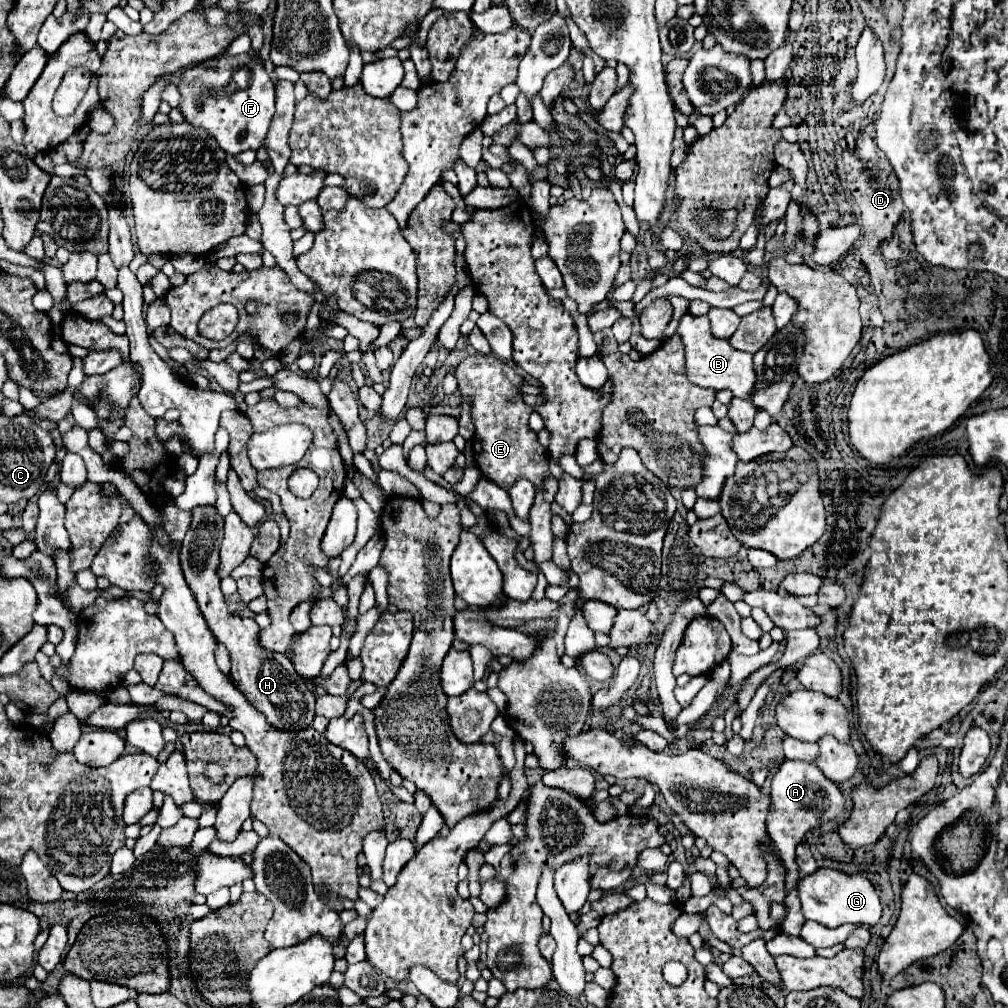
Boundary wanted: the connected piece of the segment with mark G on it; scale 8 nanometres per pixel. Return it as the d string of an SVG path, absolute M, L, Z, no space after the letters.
M819 868L817 872L799 880L797 892L799 892L803 916L807 920L825 924L827 928L839 928L845 922L875 926L883 912L883 906L879 902L879 894L877 894L875 886L865 876L859 876L859 874L847 876L839 870Z

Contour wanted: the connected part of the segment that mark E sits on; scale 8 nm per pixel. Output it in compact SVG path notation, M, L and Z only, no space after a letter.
M473 354L467 356L457 368L455 376L459 380L459 392L465 400L471 400L471 418L475 424L473 436L473 456L481 474L495 484L509 490L513 480L525 476L533 482L535 490L551 476L549 472L549 452L537 440L537 434L529 428L529 416L533 408L523 400L523 378L503 360L493 354Z

